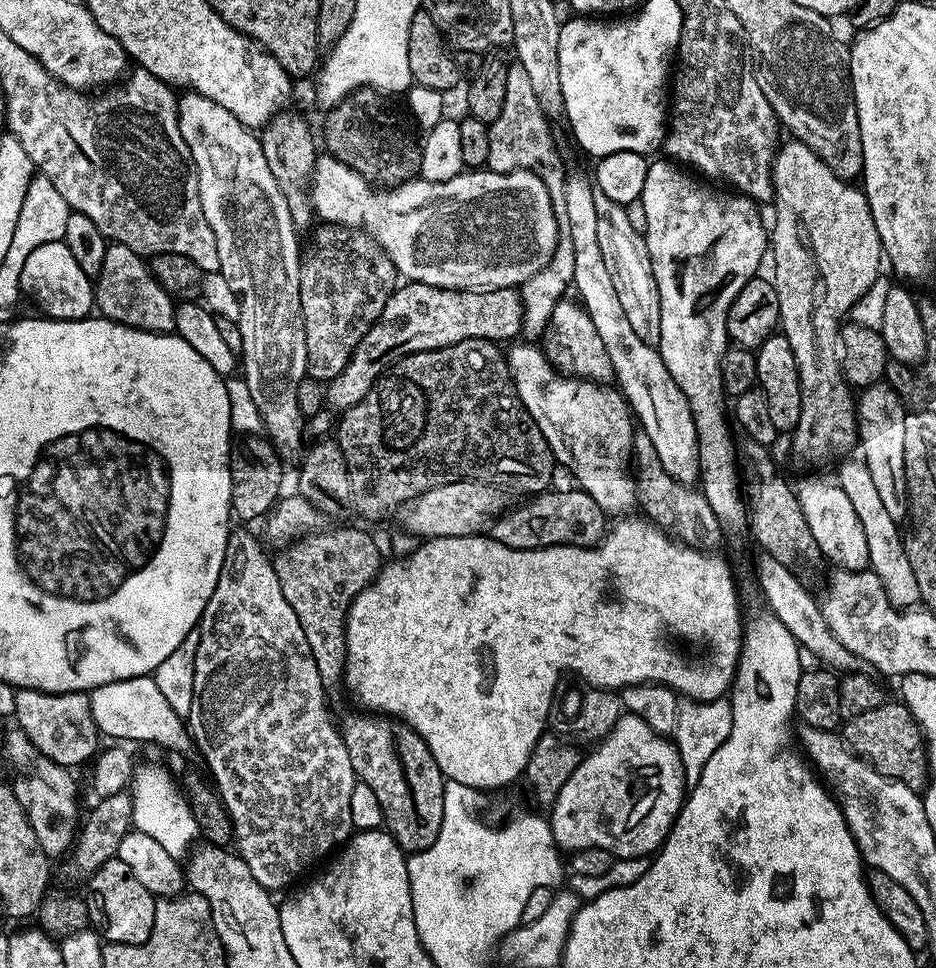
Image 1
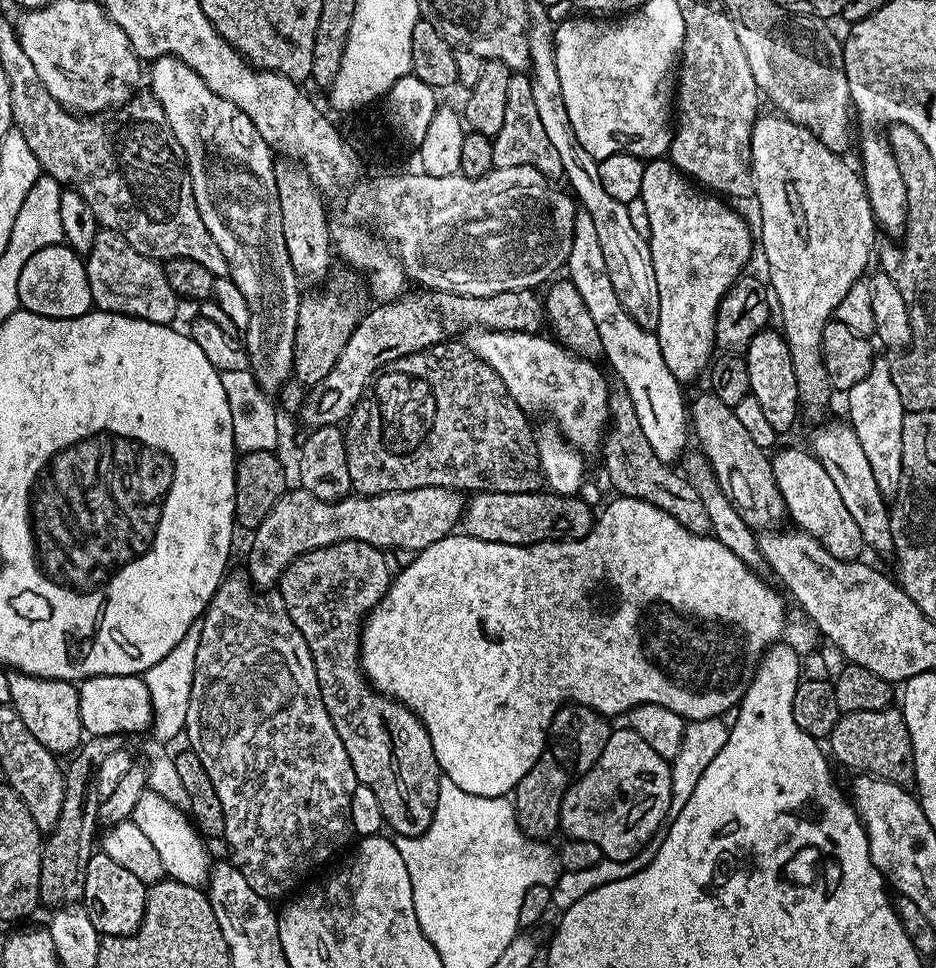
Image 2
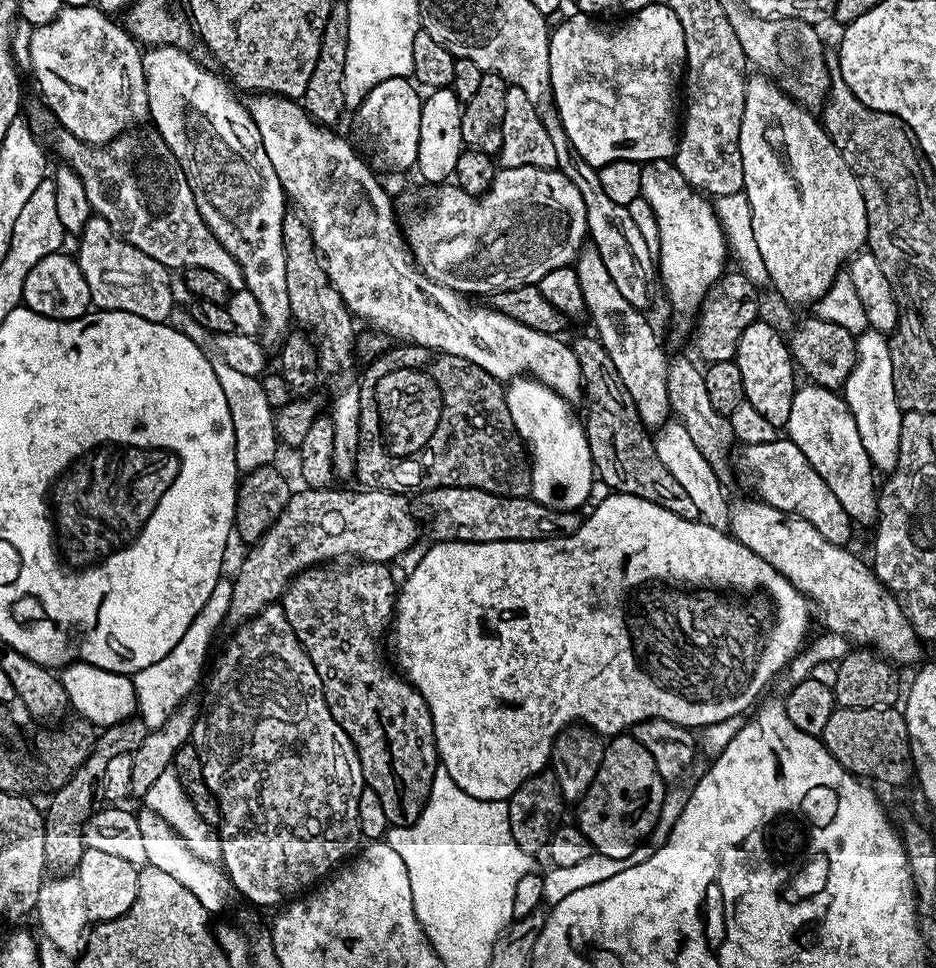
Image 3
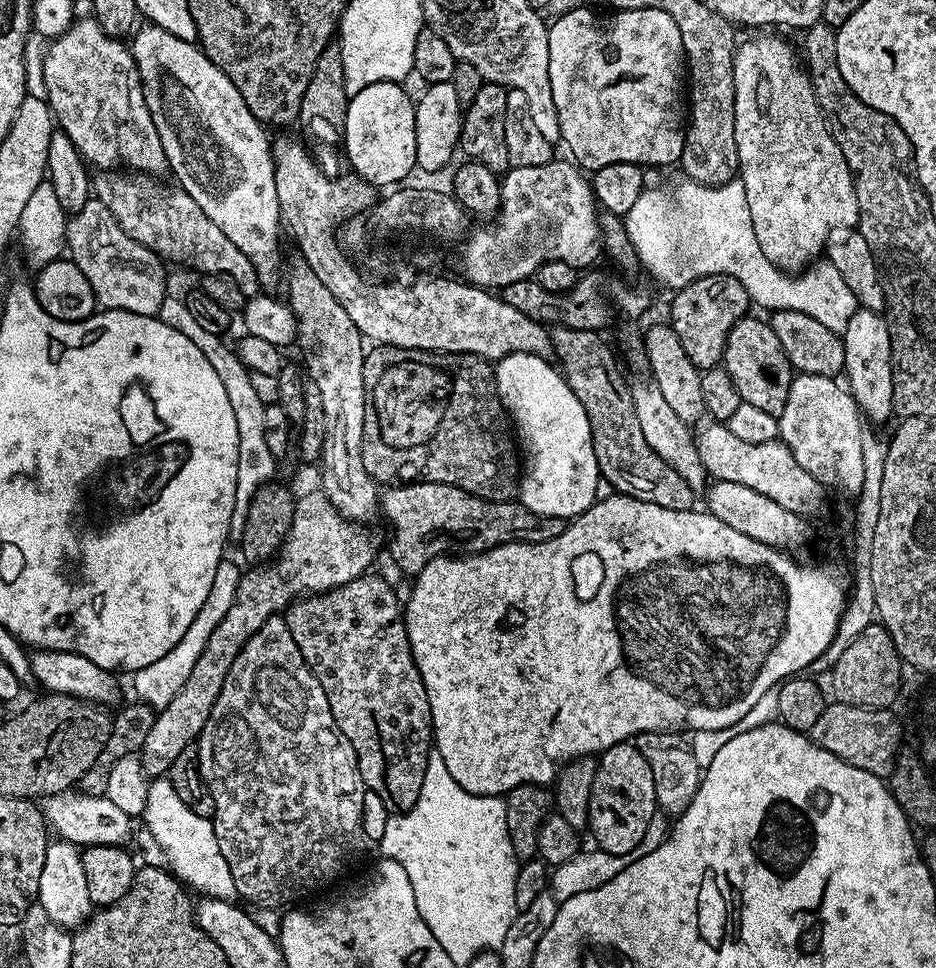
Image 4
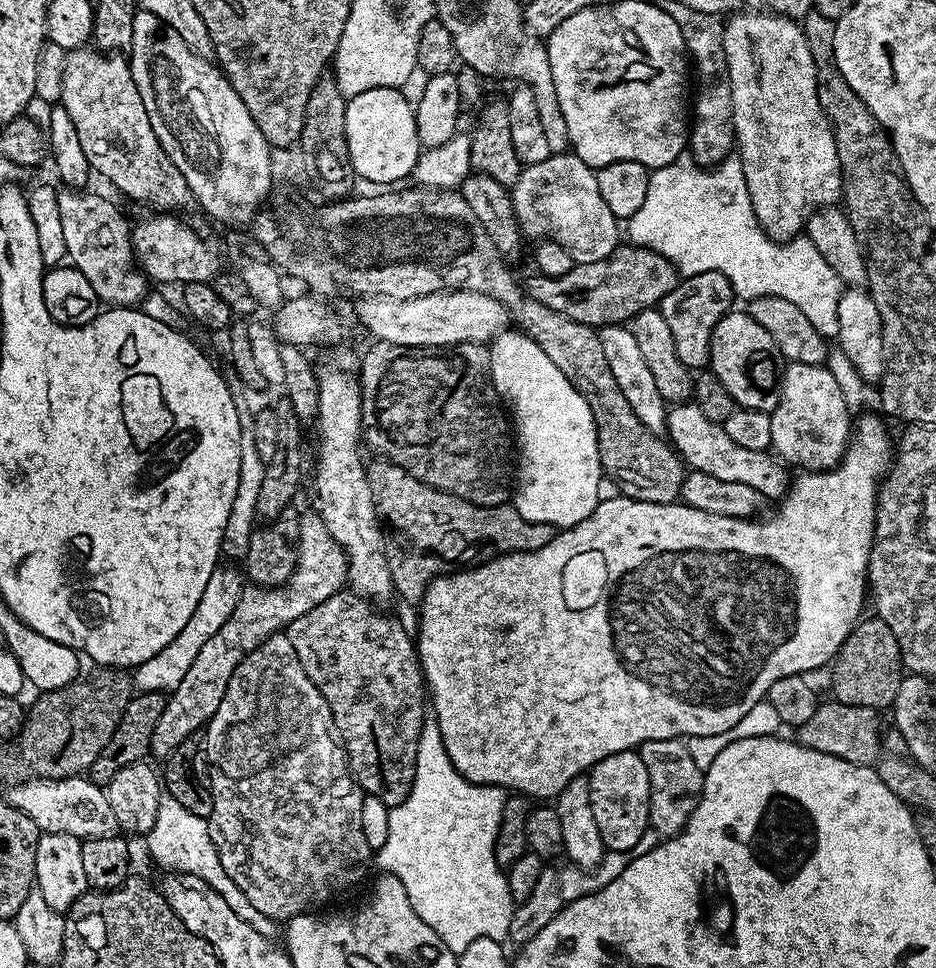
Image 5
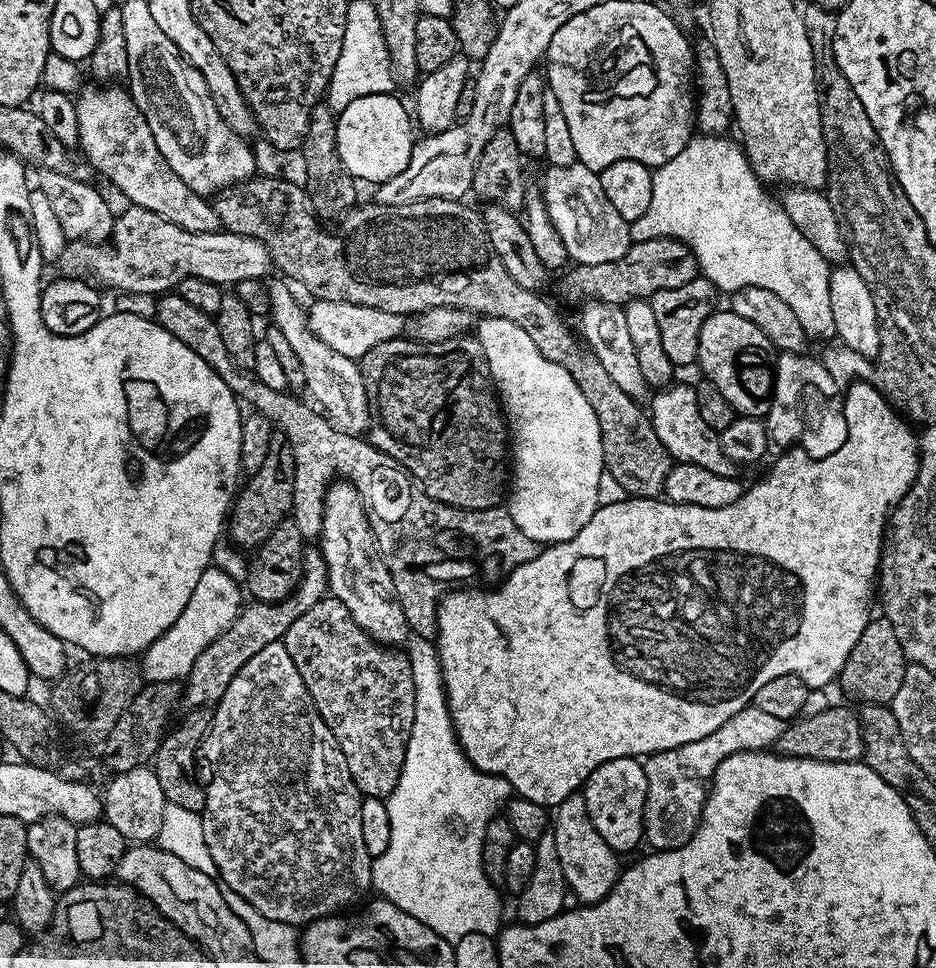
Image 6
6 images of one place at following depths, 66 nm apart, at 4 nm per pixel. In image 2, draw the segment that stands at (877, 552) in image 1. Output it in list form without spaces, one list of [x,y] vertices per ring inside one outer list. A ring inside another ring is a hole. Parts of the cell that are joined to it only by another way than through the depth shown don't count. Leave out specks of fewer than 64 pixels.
[[[832,420],[829,424],[813,430],[810,451],[818,458],[818,462],[822,462],[826,474],[830,474],[846,510],[850,510],[851,516],[854,517],[865,545],[876,552],[891,553],[889,501],[878,490],[878,482],[874,482],[874,470],[870,470],[870,462],[858,442],[858,434],[854,434],[851,424],[840,420]]]

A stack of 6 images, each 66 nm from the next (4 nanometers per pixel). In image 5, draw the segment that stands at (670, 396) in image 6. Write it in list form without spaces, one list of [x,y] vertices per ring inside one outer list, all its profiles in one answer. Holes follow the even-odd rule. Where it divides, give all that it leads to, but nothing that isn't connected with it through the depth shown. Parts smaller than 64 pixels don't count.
[[[680,402],[667,409],[667,439],[675,453],[689,469],[710,474],[710,478],[722,478],[722,482],[742,482],[758,490],[762,498],[768,496],[773,502],[779,501],[790,487],[789,469],[771,451],[745,450],[731,441],[724,425],[710,422],[698,410],[695,402]]]

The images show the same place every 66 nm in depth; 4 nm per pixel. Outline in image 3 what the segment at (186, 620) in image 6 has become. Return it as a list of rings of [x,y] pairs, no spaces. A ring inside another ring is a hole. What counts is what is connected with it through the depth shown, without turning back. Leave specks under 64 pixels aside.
[[[221,578],[214,586],[214,594],[206,598],[206,606],[198,610],[198,618],[190,622],[186,634],[182,634],[182,639],[178,641],[178,646],[166,654],[166,658],[154,662],[154,666],[146,666],[146,670],[133,672],[131,677],[136,691],[136,710],[139,719],[143,720],[148,729],[160,728],[174,714],[174,710],[179,704],[185,703],[188,696],[196,688],[196,683],[201,680],[206,672],[204,659],[208,656],[208,647],[212,644],[212,639],[216,636],[216,631],[223,625],[228,618],[230,610],[230,598],[232,597],[232,580]]]

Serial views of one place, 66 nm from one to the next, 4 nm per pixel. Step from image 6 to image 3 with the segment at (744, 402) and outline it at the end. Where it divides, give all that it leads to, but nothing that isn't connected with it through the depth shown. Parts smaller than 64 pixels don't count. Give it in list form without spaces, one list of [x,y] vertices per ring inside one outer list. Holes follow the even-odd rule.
[[[758,318],[753,324],[746,326],[746,330],[742,330],[742,338],[738,338],[735,361],[742,373],[742,390],[747,404],[754,406],[754,410],[758,410],[758,414],[762,414],[762,418],[766,418],[770,426],[783,429],[790,418],[790,402],[794,402],[798,387],[798,368],[792,359],[789,341],[784,336],[780,337],[780,332],[774,325],[767,324],[764,318]]]

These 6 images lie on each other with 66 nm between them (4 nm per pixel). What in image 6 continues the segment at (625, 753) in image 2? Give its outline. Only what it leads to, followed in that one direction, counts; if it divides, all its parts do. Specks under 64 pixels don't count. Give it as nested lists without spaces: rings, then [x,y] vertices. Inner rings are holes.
[[[635,756],[614,758],[590,774],[582,789],[586,809],[595,829],[617,854],[628,852],[644,840],[644,807],[646,806],[646,774],[643,763]]]

